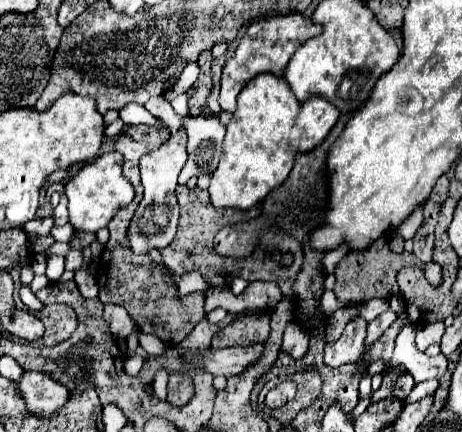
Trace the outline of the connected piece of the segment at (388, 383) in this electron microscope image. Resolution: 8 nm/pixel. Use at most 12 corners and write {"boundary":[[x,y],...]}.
{"boundary":[[397,366],[383,375],[380,388],[373,392],[371,404],[392,397],[395,381],[404,371]]}

